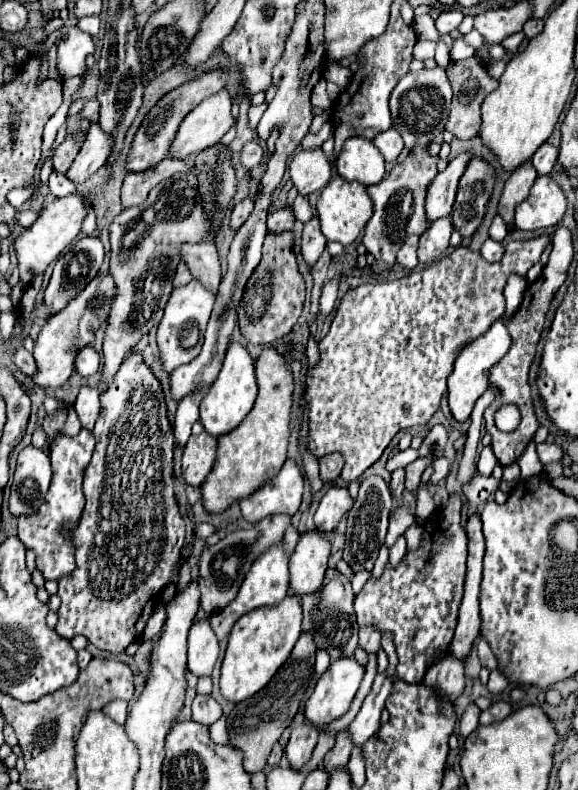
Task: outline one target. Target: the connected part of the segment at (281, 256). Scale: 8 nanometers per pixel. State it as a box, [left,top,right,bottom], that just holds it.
[240,232,306,346]

